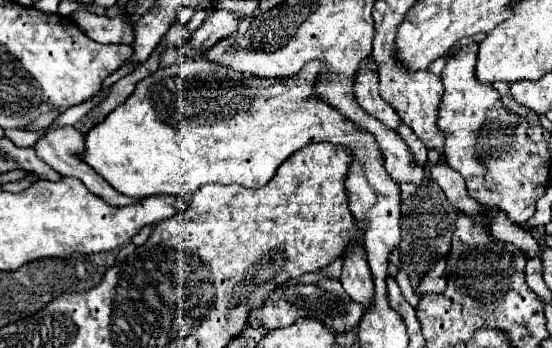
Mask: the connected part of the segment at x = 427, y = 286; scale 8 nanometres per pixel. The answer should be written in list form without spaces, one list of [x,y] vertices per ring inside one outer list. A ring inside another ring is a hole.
[[[445,258],[439,262],[439,266],[435,270],[431,270],[431,272],[427,272],[423,276],[423,280],[419,282],[419,286],[415,288],[415,294],[417,296],[423,296],[423,294],[429,294],[429,292],[433,292],[433,294],[443,292],[445,286],[447,286],[445,276],[443,276],[443,270],[445,270]]]

